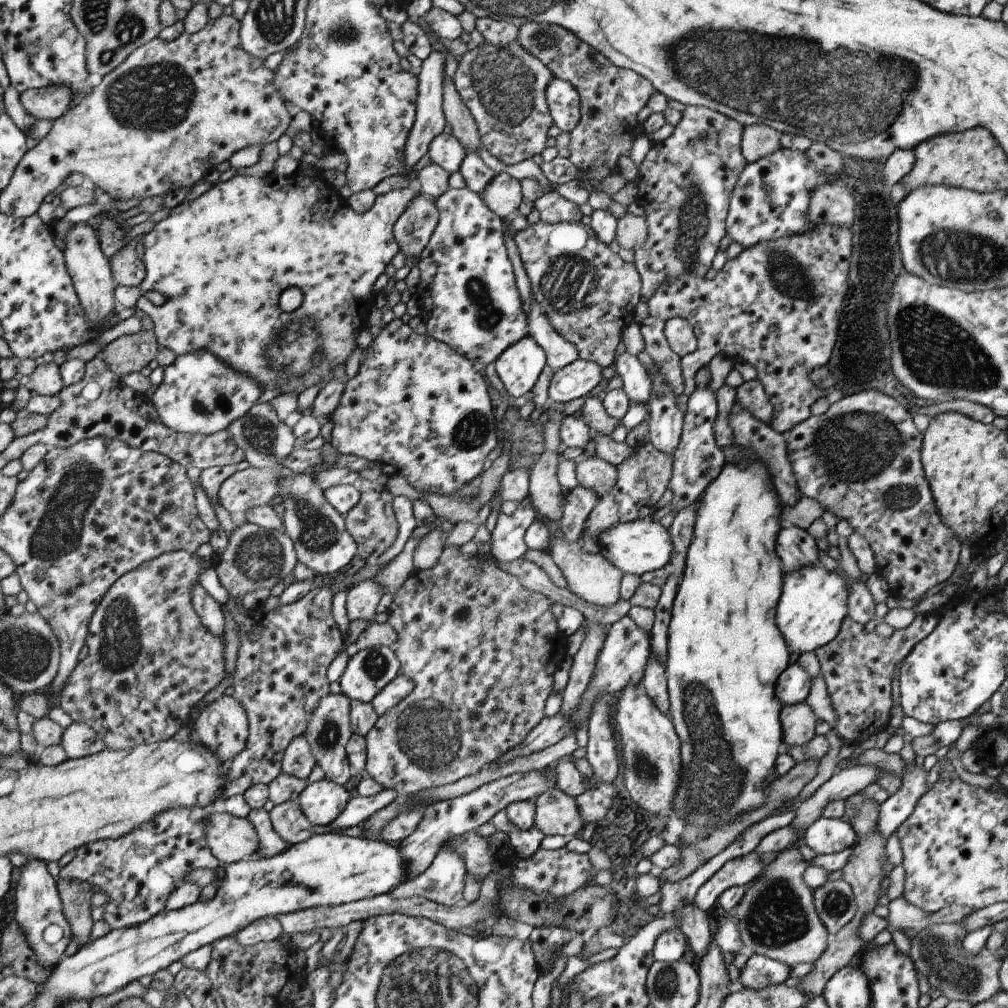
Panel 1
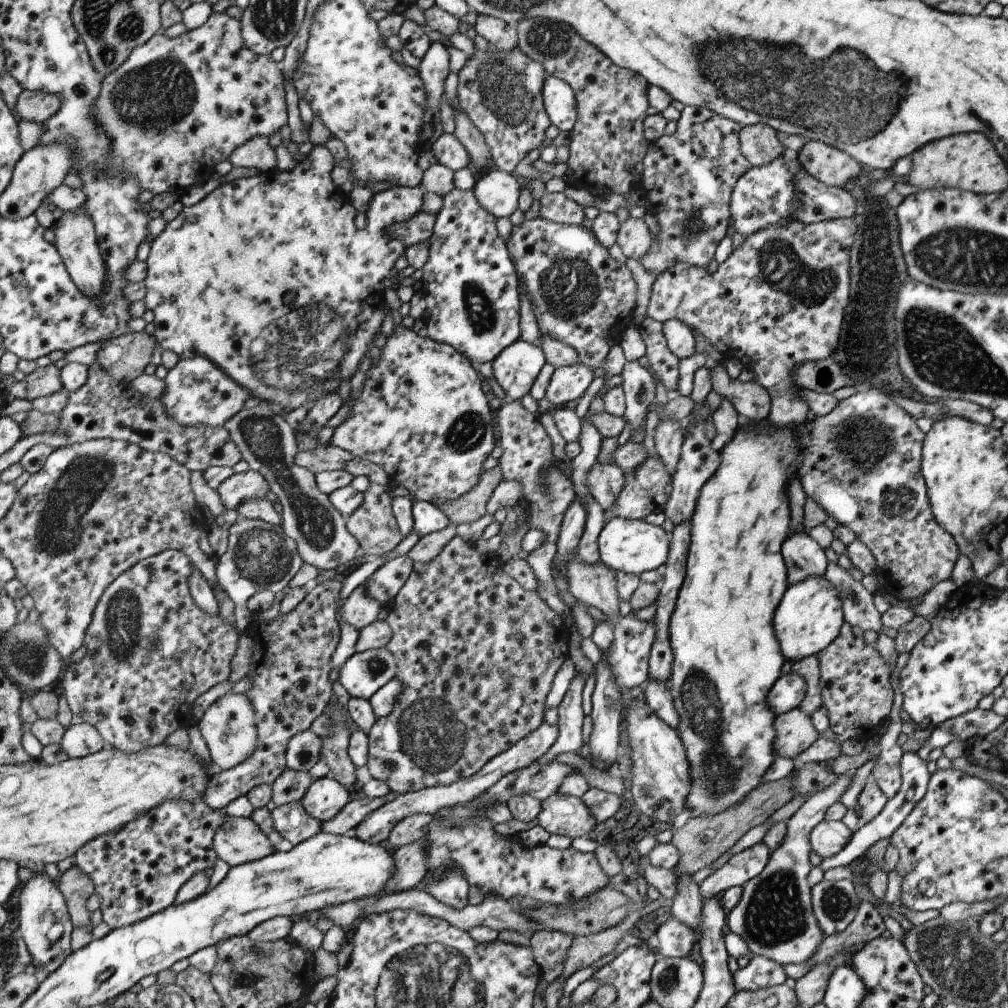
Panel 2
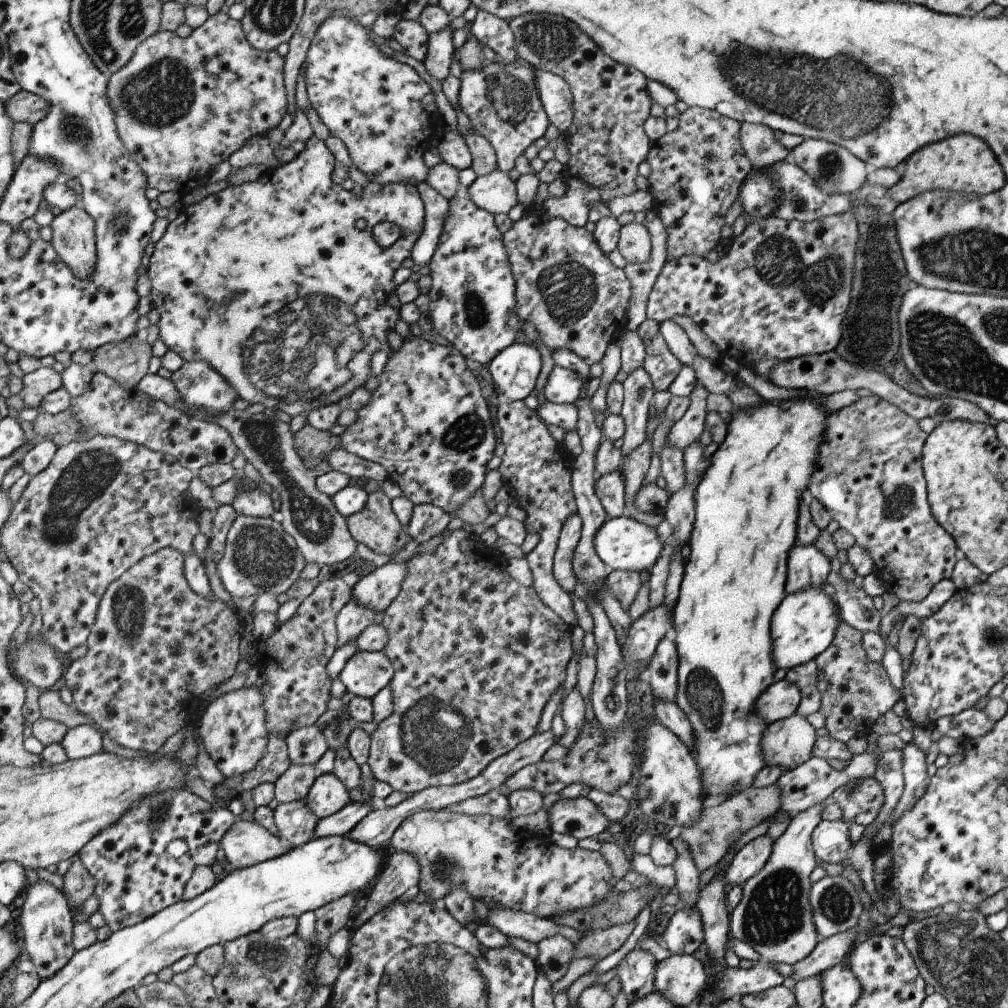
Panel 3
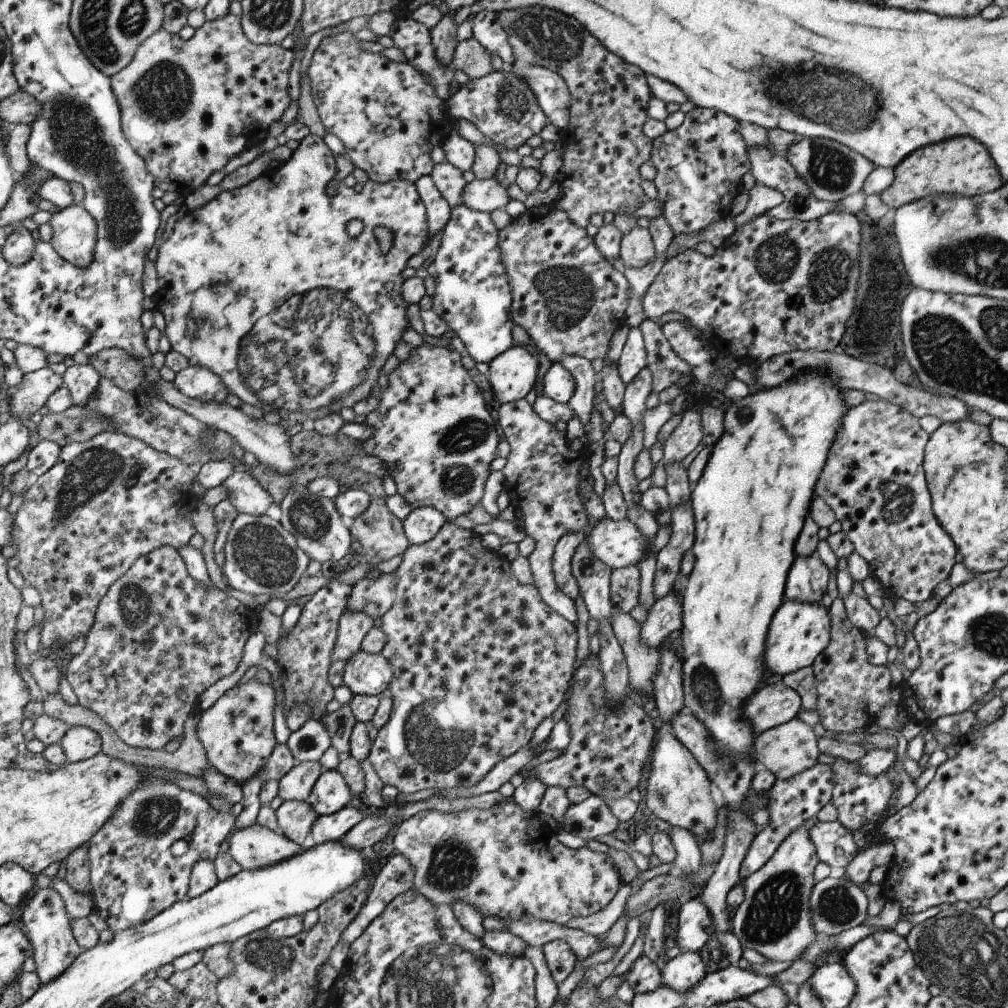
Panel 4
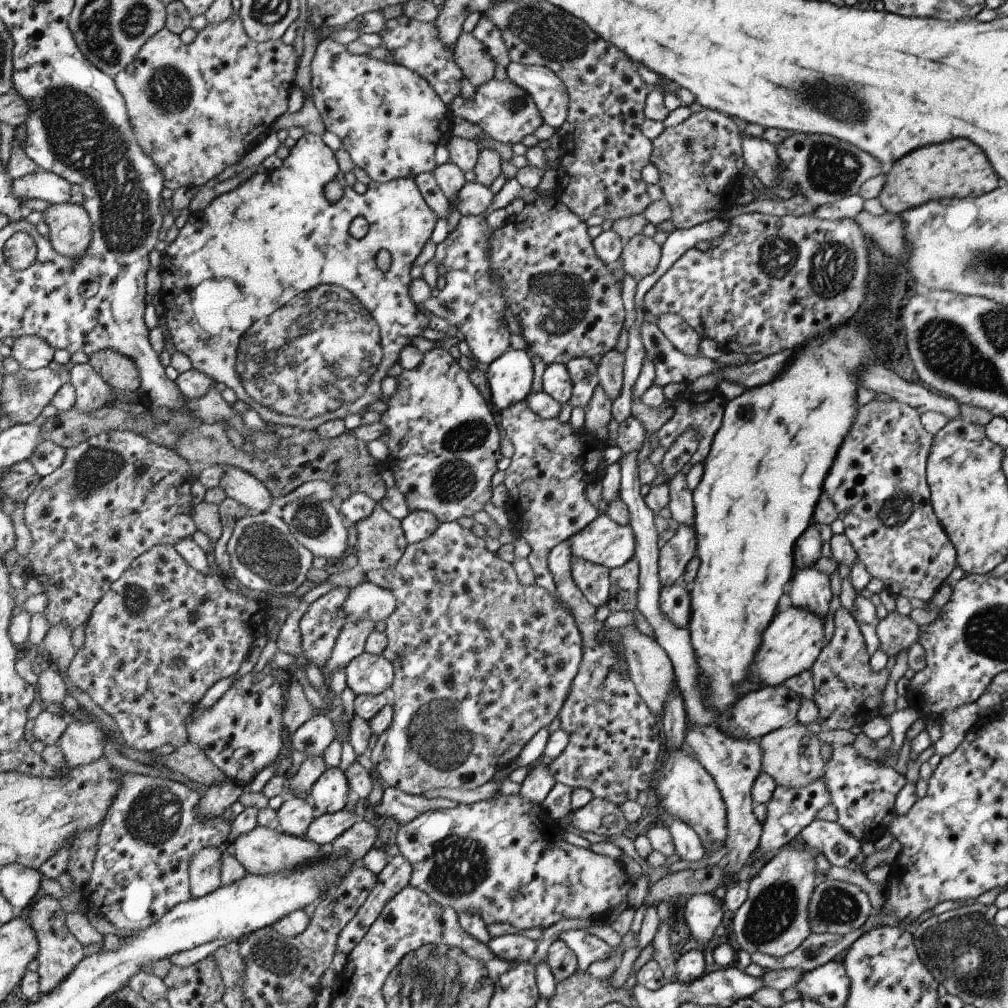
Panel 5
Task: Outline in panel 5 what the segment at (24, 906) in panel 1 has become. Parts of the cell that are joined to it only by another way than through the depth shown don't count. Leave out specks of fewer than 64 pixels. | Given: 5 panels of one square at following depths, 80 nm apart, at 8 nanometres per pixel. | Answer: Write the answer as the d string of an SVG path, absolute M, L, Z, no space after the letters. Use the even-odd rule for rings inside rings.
M51 896L40 898L29 913L28 919L36 930L37 939L40 941L38 951L38 971L40 994L46 994L56 988L77 967L77 964L88 955L86 947L66 926L65 912L58 900Z

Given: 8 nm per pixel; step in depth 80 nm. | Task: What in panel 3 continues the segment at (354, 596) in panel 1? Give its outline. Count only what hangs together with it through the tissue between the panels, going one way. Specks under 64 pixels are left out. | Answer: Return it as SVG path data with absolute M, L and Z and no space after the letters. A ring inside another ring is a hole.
M350 600L350 603L342 608L341 615L338 616L338 637L341 638L342 646L364 632L368 626L374 623L375 613L370 608L364 608L358 604L358 600Z

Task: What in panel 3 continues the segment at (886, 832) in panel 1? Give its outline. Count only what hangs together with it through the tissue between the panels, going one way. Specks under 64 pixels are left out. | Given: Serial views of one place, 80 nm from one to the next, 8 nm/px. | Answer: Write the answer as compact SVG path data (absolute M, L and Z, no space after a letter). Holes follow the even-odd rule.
M914 743L906 744L903 749L902 774L904 778L904 791L900 800L896 802L896 808L890 812L890 818L886 820L892 828L892 824L914 806L916 800L920 800L926 792L929 778L927 776L926 756Z

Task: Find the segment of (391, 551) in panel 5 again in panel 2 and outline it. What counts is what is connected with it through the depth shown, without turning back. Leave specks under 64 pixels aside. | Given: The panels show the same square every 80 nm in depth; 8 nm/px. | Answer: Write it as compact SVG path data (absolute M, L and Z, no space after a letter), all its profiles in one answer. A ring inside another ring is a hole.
M371 483L366 492L363 493L362 504L360 508L350 514L349 530L361 544L362 554L373 561L378 557L390 553L402 542L402 534L398 529L396 518L391 510L391 501L387 486L380 486Z

